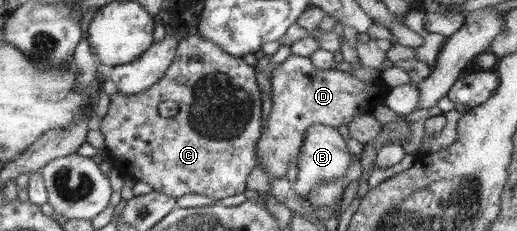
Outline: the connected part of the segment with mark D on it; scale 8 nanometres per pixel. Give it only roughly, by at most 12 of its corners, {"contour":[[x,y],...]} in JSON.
{"contour":[[387,39],[357,42],[364,82],[309,57],[270,72],[272,110],[256,145],[270,177],[296,165],[312,124],[337,129],[371,113]]}

